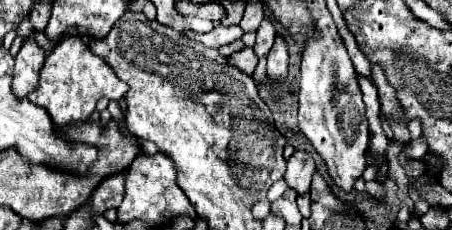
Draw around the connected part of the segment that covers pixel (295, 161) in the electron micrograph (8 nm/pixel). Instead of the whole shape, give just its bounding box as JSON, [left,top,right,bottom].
[285,151,315,193]

